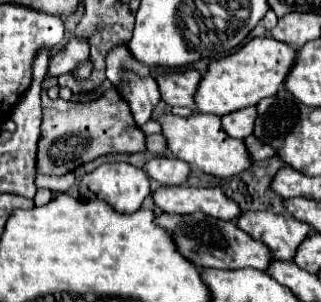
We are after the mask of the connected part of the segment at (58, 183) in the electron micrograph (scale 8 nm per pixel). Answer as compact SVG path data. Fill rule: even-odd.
M74 173L72 175L64 175L64 177L46 177L46 175L38 175L36 177L36 187L46 187L50 191L68 191L70 185L74 183Z

